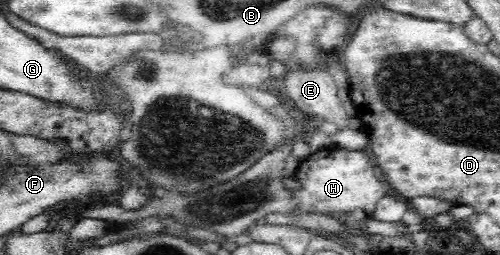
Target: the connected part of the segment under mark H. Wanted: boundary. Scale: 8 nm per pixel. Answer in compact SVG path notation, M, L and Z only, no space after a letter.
M332 143L328 148L310 155L299 165L294 178L302 183L303 188L295 193L301 205L310 212L326 215L343 212L346 219L340 221L350 229L357 229L358 221L372 218L376 206L387 196L387 187L365 150L349 151Z

